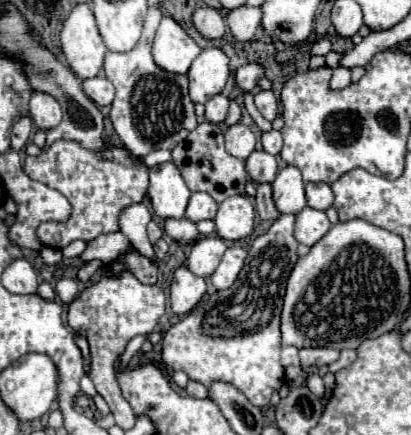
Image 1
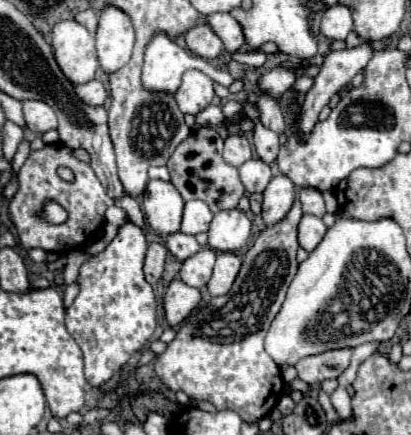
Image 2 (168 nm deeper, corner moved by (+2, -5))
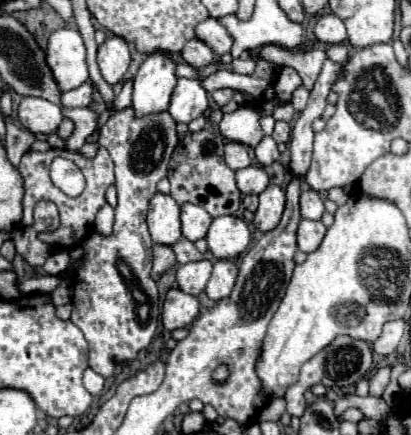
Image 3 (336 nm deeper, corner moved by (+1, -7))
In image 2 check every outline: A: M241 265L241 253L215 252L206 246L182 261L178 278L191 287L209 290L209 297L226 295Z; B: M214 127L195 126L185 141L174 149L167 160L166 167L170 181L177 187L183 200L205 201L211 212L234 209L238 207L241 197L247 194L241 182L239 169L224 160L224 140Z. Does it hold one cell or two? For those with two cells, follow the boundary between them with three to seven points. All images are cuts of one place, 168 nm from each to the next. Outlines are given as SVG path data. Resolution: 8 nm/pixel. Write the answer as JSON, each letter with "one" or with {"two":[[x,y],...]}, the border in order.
{"A":{"two":[[218,252],[212,270],[205,288]]},"B":"one"}

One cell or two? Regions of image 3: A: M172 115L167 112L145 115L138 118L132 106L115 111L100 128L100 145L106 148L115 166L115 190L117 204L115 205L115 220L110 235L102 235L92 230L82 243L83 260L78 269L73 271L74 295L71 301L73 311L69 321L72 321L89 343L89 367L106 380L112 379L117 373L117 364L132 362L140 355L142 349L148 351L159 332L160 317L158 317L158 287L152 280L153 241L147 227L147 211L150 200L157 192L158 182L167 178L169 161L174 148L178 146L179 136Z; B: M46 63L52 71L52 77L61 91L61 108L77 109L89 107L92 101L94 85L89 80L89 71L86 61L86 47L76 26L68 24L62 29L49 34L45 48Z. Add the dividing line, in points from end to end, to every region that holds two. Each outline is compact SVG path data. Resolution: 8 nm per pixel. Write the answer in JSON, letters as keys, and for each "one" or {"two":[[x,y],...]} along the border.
{"A":"one","B":{"two":[[89,80],[75,87],[61,92]]}}

